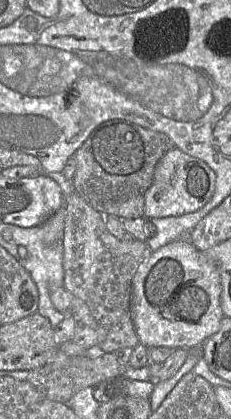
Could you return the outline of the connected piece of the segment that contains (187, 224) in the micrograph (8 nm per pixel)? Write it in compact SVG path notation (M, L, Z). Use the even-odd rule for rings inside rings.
M203 208L180 216L148 218L156 228L156 234L146 243L152 251L177 239L188 236L189 232L206 216Z

